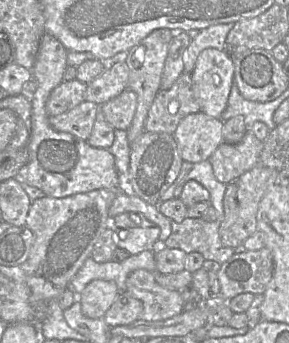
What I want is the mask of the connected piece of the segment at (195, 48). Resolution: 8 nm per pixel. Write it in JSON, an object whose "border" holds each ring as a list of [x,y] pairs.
{"border":[[[234,23],[216,24],[192,33],[184,54],[184,72],[192,73],[199,54],[206,48],[225,50],[225,41]]]}

